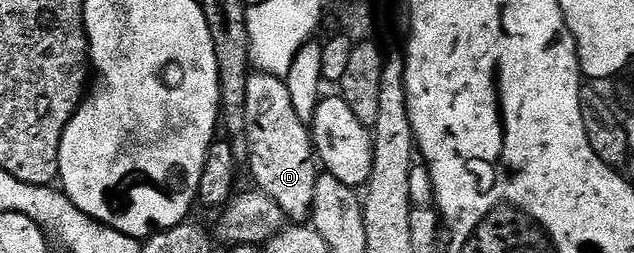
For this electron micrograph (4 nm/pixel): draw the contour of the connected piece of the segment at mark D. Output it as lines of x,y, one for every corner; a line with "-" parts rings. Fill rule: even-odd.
249,74
246,85
246,144
252,179
282,209
285,220
300,225
311,216
318,160
309,124
303,123
290,101
290,89
279,75

